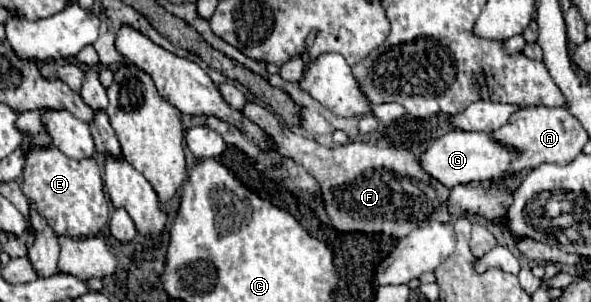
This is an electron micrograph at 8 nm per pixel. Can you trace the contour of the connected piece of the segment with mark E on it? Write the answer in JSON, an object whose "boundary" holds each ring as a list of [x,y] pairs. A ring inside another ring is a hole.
{"boundary":[[[54,146],[32,148],[20,176],[20,190],[56,234],[68,238],[96,236],[108,222],[108,202],[102,190],[100,166],[94,158],[72,160]]]}

